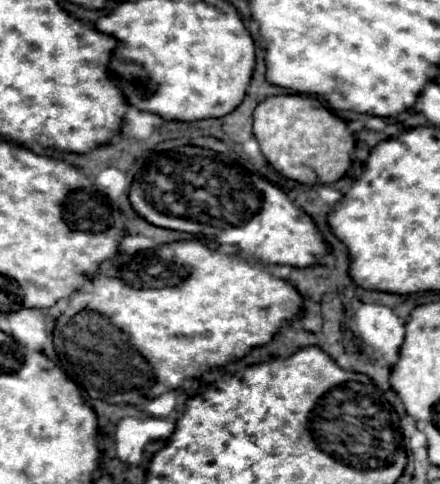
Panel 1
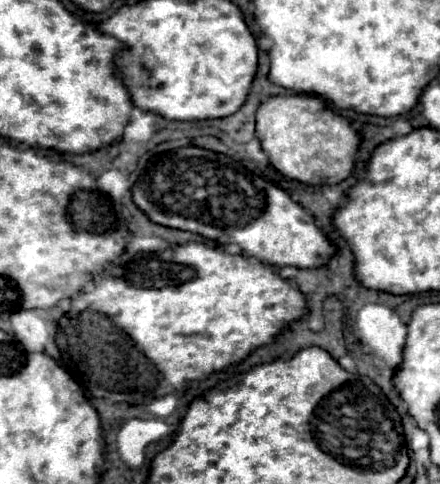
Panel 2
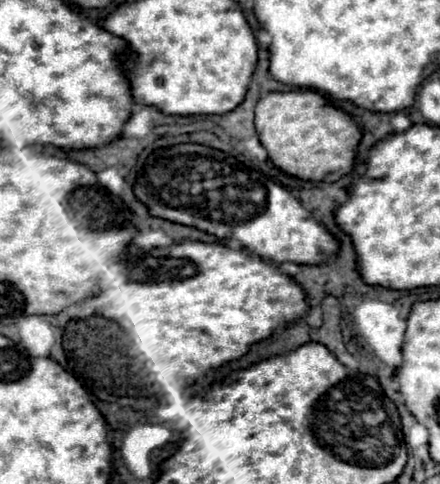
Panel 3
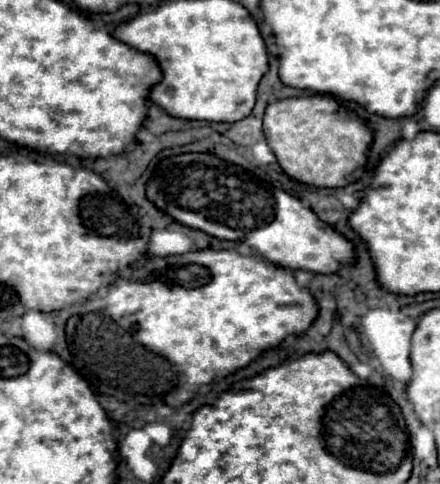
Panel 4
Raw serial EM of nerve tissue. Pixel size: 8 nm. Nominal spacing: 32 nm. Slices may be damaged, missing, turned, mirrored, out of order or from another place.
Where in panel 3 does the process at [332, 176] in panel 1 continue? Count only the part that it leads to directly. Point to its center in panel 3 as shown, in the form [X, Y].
[304, 135]

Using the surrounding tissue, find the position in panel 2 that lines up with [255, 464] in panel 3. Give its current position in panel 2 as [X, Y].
[259, 469]

